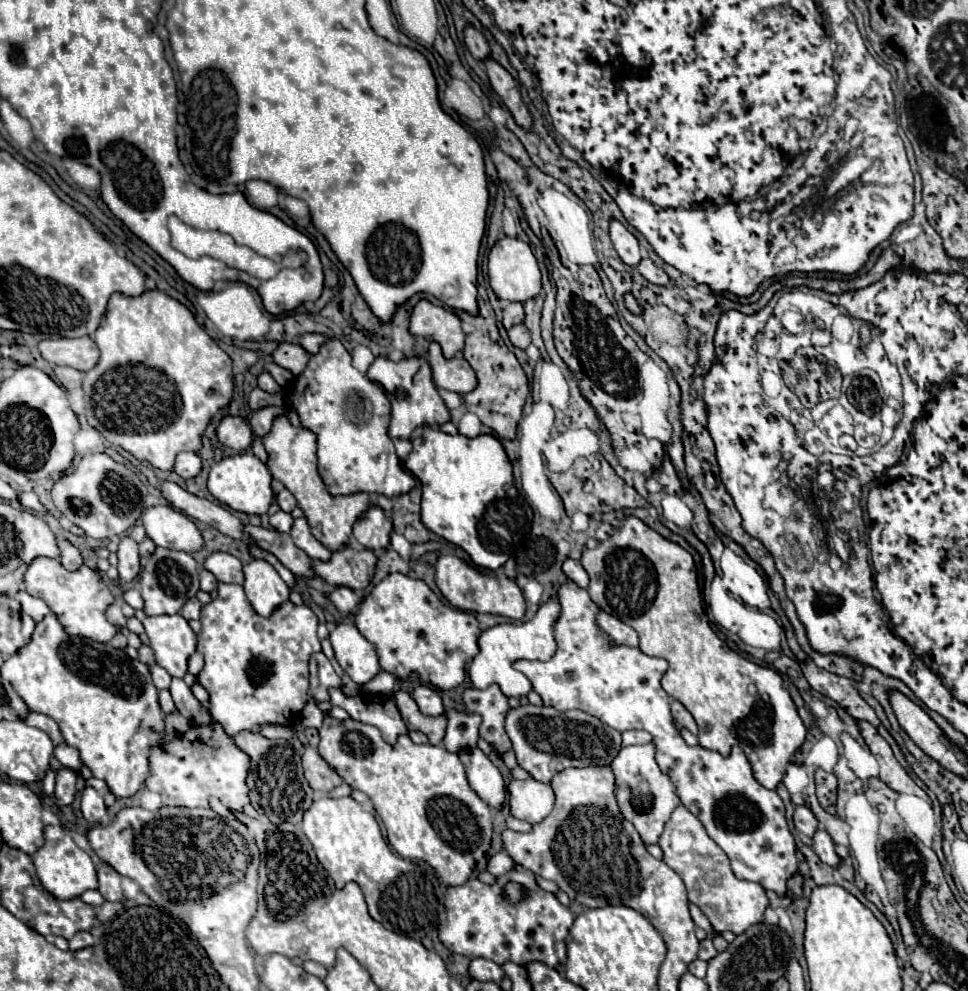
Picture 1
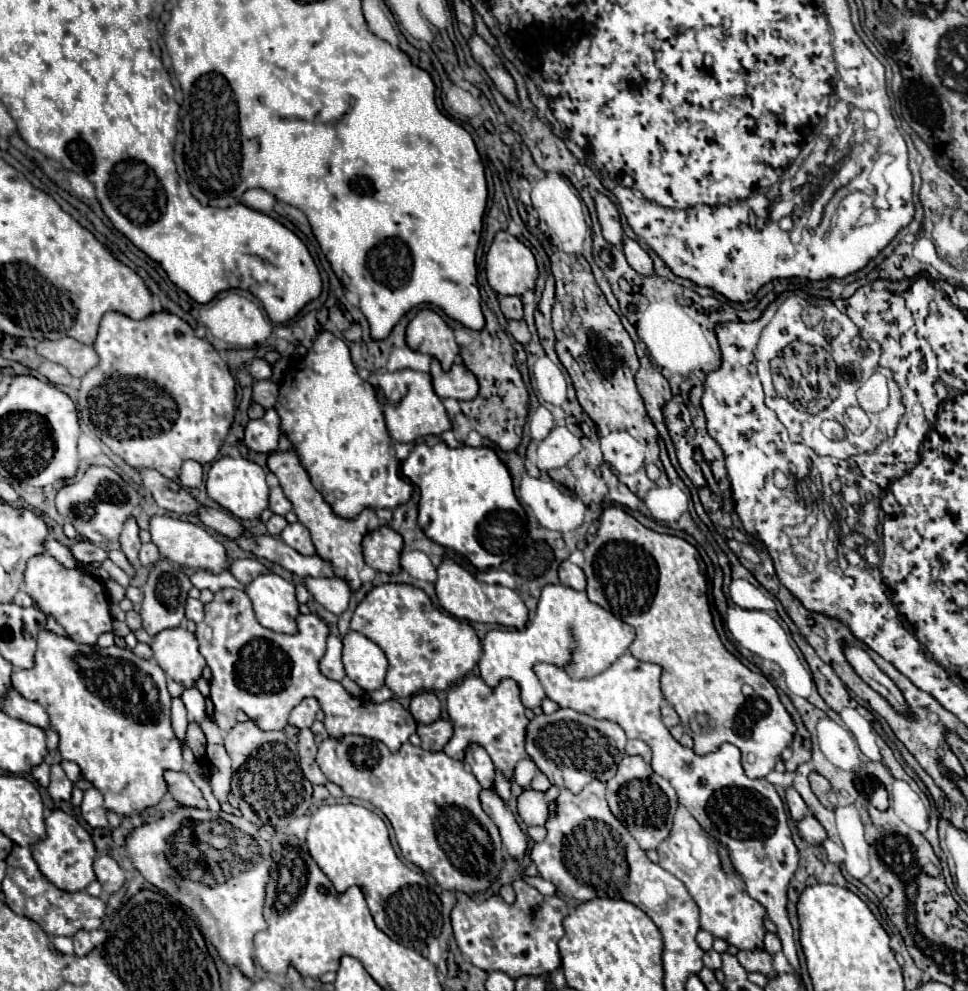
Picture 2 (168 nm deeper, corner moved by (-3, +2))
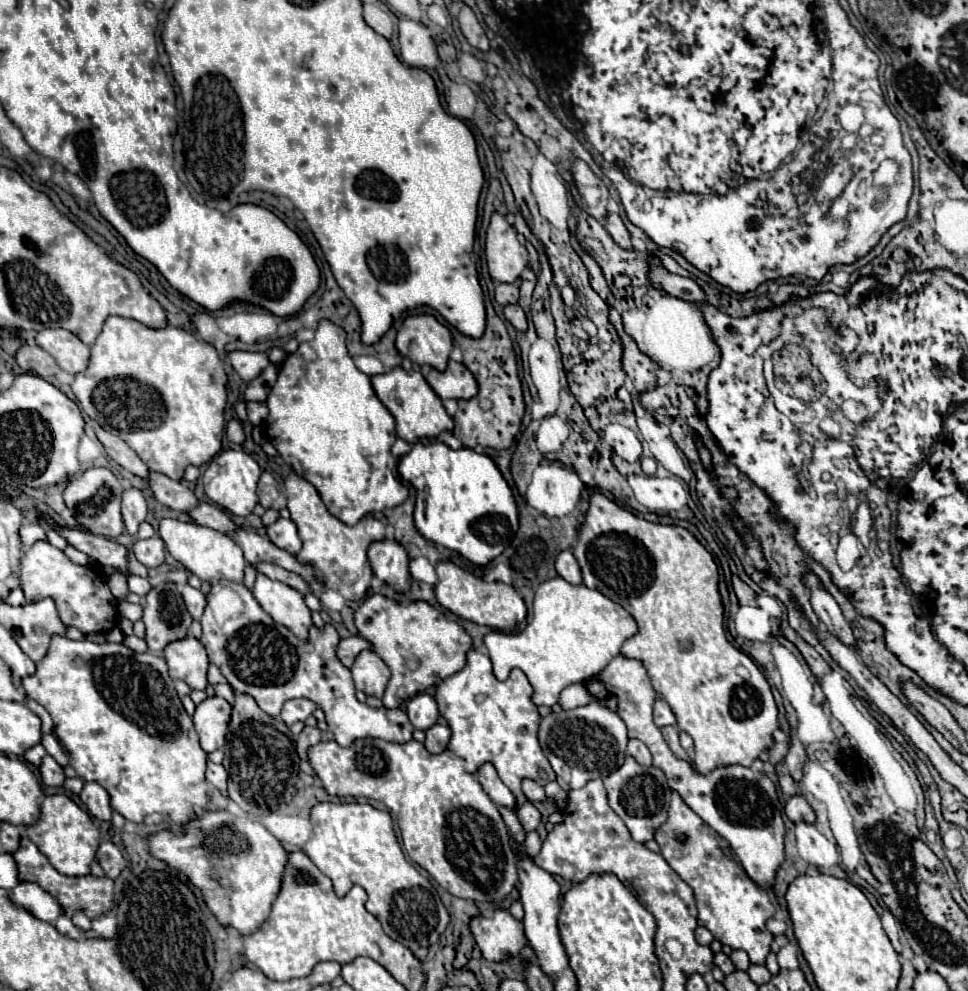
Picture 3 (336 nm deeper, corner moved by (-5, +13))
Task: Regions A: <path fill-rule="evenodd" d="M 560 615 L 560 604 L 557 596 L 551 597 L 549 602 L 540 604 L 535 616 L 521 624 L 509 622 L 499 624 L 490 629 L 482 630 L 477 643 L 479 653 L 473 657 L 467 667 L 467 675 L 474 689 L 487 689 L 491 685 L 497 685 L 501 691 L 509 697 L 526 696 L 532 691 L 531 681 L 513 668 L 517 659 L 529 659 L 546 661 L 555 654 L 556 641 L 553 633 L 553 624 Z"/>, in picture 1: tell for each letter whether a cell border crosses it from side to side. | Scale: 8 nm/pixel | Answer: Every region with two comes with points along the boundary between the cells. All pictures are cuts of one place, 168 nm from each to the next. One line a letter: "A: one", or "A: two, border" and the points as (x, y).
A: one

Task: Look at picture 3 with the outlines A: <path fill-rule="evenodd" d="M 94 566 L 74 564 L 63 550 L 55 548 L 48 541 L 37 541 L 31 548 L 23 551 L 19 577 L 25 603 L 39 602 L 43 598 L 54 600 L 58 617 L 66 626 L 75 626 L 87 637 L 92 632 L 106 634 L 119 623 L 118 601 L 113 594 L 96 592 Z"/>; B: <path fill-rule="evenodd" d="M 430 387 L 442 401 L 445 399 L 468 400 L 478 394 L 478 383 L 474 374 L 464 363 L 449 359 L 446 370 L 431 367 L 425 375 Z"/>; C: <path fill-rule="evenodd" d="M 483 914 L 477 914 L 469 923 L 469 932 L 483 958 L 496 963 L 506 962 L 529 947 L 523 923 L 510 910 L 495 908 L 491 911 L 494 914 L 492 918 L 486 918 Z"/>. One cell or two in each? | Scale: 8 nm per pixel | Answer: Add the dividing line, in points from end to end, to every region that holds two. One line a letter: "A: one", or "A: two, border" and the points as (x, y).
A: one
B: one
C: one

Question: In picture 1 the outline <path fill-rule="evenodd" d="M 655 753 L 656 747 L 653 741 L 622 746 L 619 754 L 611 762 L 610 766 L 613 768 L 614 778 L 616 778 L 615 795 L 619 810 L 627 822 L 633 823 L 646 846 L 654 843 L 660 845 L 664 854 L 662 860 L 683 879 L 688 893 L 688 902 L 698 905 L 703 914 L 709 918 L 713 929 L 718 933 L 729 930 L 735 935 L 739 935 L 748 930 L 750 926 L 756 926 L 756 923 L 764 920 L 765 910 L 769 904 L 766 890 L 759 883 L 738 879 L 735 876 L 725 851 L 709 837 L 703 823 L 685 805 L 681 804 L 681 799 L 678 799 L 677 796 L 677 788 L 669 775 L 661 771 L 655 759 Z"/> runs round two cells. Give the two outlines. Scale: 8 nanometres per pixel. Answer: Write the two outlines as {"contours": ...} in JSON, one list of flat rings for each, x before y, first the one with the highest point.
{"contours":[[[654,742,622,746,610,766,616,778,615,795,618,807,627,822,633,823,641,840,646,846,659,842,664,825,673,811,681,804,678,799,677,788,664,771,661,771,655,759,656,747]],[[679,804,673,811,658,844,664,854,662,860,683,879,688,902,698,905,718,933,729,930,739,935,764,920,769,904,766,890,759,883,735,876,725,851,709,837,703,823,685,805]]]}

